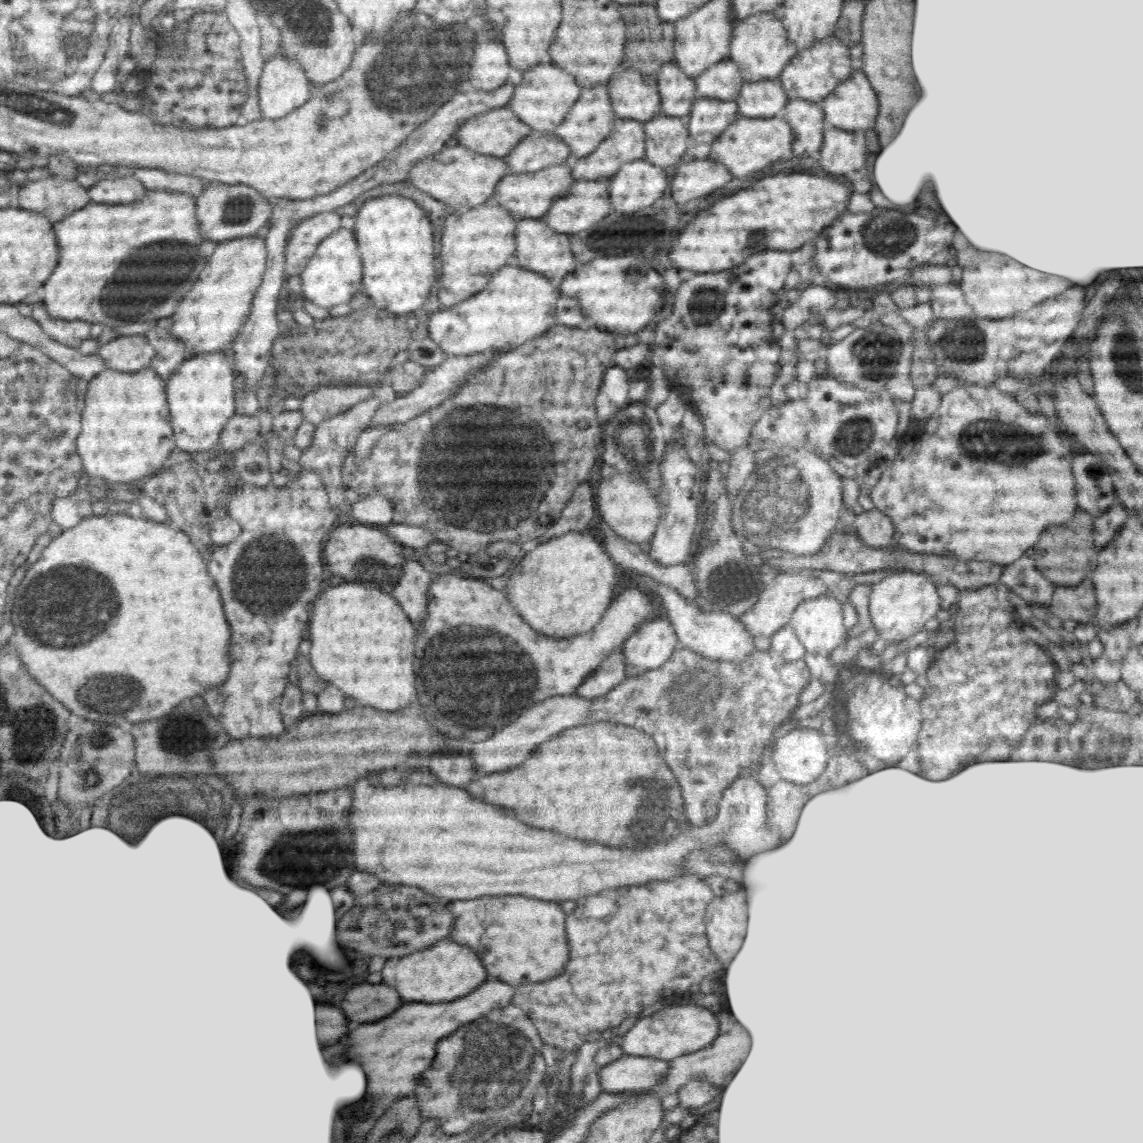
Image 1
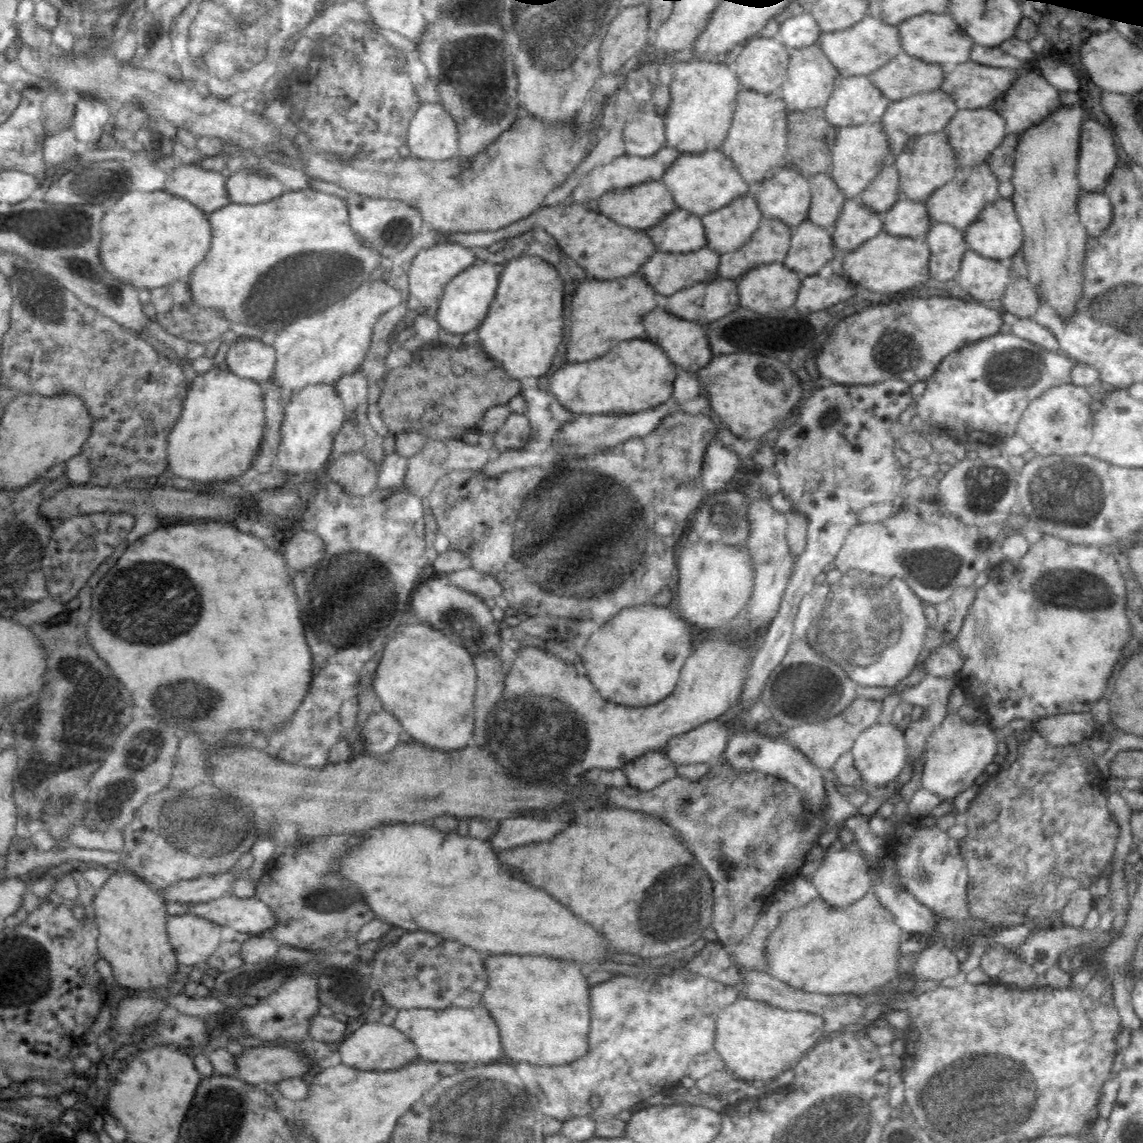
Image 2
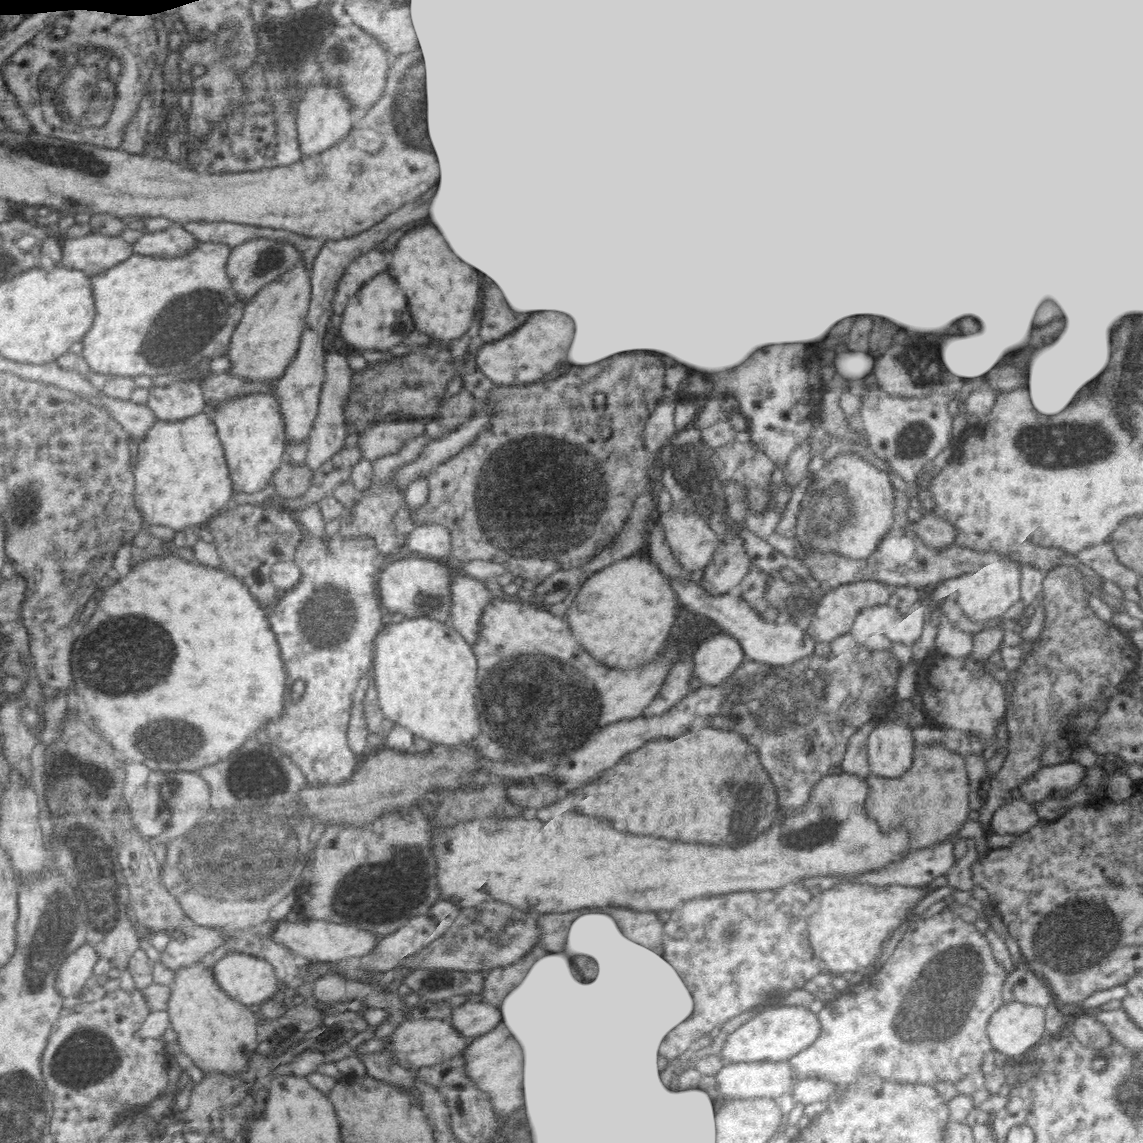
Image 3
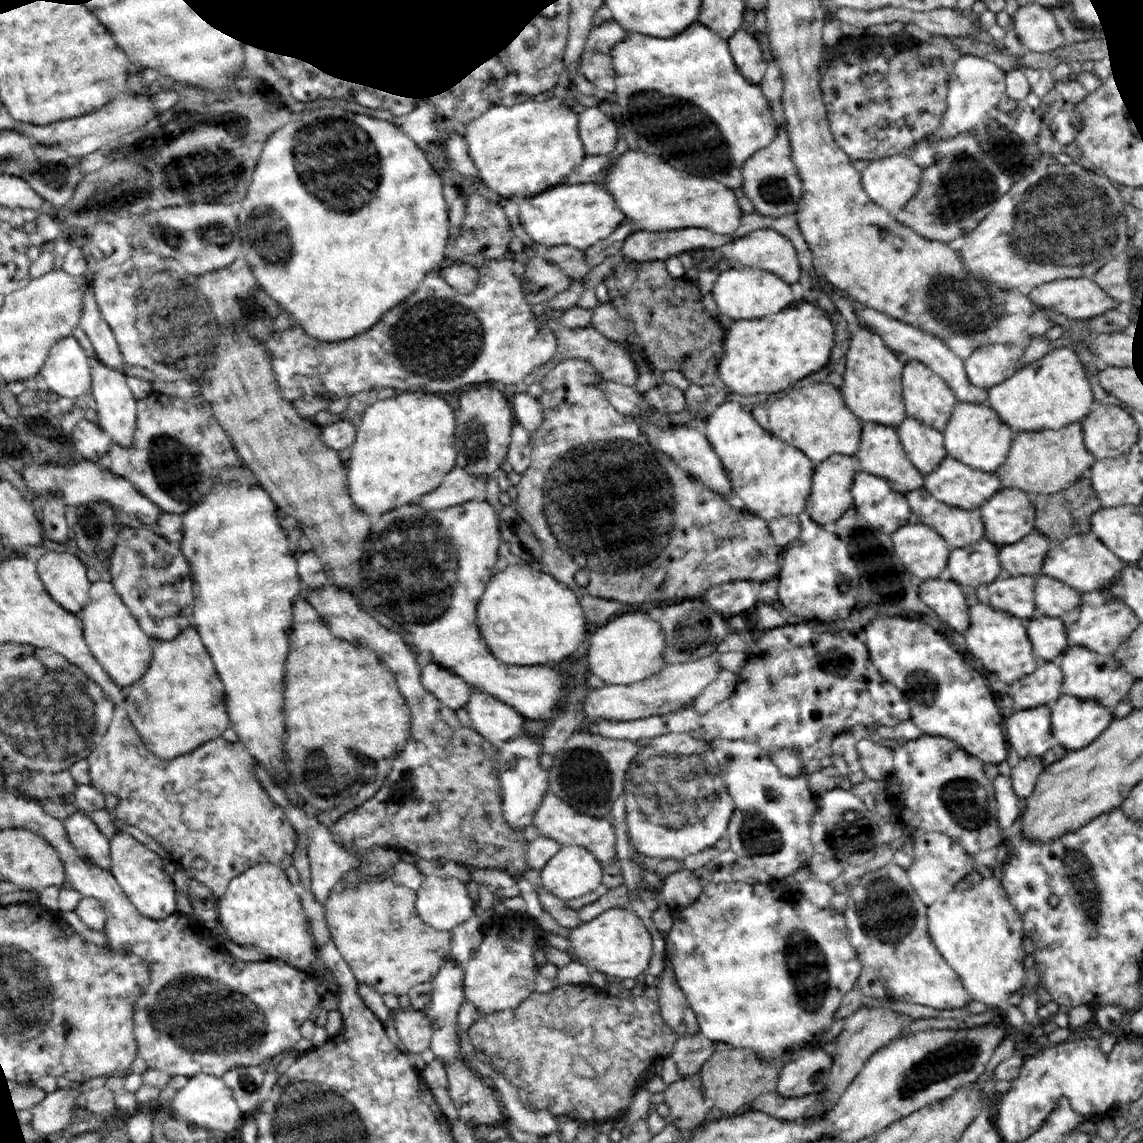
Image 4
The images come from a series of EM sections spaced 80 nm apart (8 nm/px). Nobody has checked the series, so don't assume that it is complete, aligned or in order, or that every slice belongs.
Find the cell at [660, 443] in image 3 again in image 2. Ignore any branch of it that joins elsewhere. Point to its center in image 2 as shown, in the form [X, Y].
[720, 465]

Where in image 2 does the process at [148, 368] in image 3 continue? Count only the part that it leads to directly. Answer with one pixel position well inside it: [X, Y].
[269, 265]

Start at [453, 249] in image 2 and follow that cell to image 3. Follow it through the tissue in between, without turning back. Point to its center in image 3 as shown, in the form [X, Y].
[362, 270]

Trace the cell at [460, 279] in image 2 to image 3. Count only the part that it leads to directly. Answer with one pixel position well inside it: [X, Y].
[379, 317]

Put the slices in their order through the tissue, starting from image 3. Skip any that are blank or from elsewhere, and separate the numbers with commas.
3, 1, 4, 2

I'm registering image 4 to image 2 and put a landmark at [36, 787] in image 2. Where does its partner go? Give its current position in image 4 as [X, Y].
[119, 159]

